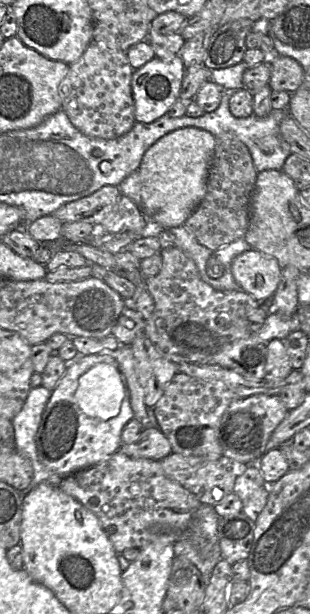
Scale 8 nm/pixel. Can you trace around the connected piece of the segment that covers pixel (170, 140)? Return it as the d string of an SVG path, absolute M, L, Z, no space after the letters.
M188 127L166 134L146 151L139 167L140 194L143 215L153 223L151 232L183 225L202 202L214 147L214 135Z

